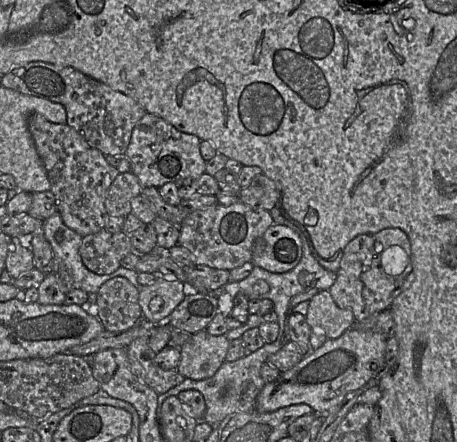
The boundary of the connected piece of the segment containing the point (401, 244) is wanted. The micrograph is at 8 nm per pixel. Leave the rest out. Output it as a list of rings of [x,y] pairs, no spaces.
[[[386,228],[375,234],[360,234],[345,247],[329,293],[339,308],[352,311],[355,321],[390,308],[393,300],[412,281],[411,245],[407,234],[399,228]]]

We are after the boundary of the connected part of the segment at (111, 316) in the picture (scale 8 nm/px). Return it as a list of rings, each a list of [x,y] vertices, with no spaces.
[[[126,278],[105,282],[90,301],[92,311],[108,332],[124,332],[142,321],[139,289]]]

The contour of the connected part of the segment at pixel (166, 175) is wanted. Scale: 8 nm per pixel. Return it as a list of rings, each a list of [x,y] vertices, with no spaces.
[[[146,112],[133,128],[125,155],[131,172],[136,175],[142,188],[160,188],[166,183],[175,183],[180,187],[185,180],[195,180],[206,173],[200,142],[196,135],[181,132],[163,118]]]

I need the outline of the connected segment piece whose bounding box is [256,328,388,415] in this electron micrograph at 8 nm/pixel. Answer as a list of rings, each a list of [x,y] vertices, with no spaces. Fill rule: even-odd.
[[[350,328],[336,339],[327,339],[294,367],[281,372],[275,381],[265,383],[257,396],[257,410],[266,413],[294,404],[307,404],[313,413],[326,414],[339,405],[347,394],[362,388],[377,375],[384,361],[387,338],[381,333]]]

